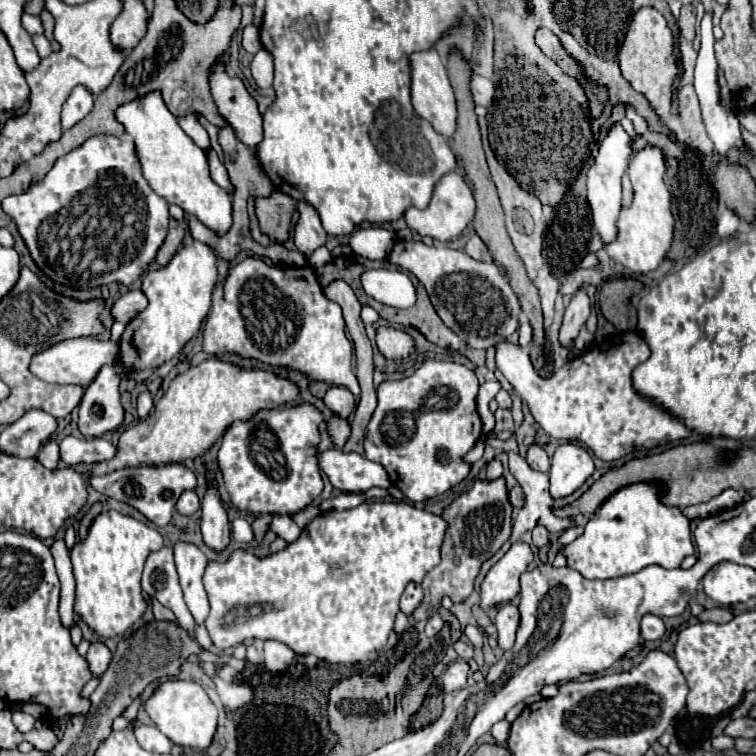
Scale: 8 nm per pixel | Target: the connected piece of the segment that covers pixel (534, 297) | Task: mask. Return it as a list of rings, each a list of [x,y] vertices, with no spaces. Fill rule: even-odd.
[[[451,55],[449,63],[447,63],[447,73],[449,73],[449,81],[453,85],[455,97],[457,97],[457,131],[451,137],[451,149],[453,149],[455,157],[457,157],[459,167],[465,173],[465,179],[467,179],[469,187],[473,189],[473,197],[475,197],[475,203],[477,203],[473,227],[475,227],[477,235],[485,241],[485,245],[489,247],[495,265],[507,275],[513,291],[517,293],[517,297],[521,301],[523,313],[529,317],[529,323],[533,327],[533,341],[531,341],[529,357],[533,361],[533,367],[541,369],[543,367],[543,315],[541,315],[539,293],[537,293],[537,287],[527,277],[525,265],[523,265],[519,253],[515,251],[515,247],[511,243],[511,237],[509,237],[507,229],[505,229],[505,215],[503,215],[503,209],[501,209],[501,203],[499,203],[499,197],[497,197],[497,191],[495,191],[495,183],[491,181],[491,175],[489,175],[489,169],[487,169],[487,163],[485,163],[485,153],[483,153],[483,147],[481,147],[481,135],[479,135],[479,127],[477,127],[477,115],[473,111],[473,97],[471,97],[471,91],[469,91],[471,67],[461,57]]]

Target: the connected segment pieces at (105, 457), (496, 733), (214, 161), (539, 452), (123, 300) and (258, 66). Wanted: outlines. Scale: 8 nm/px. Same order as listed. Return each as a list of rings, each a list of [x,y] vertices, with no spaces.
[[[65,437],[61,441],[61,461],[67,465],[77,463],[101,463],[109,461],[117,455],[117,447],[105,439],[77,439]]]
[[[499,721],[497,725],[493,725],[491,735],[495,737],[495,743],[497,743],[497,745],[505,745],[505,741],[507,741],[507,737],[509,737],[509,727],[511,727],[509,721]]]
[[[213,147],[207,149],[207,159],[209,159],[209,167],[211,167],[211,177],[213,177],[213,181],[215,181],[217,185],[221,185],[227,193],[233,193],[233,185],[229,183],[229,175],[227,175],[227,171],[225,171],[223,163],[219,161],[219,157],[217,157],[217,153],[215,153]]]
[[[529,445],[527,463],[537,471],[549,471],[549,467],[551,467],[549,457],[547,457],[547,453],[545,453],[545,449],[541,445]]]
[[[133,289],[133,291],[127,291],[125,295],[121,295],[117,299],[117,303],[113,305],[111,313],[115,317],[115,321],[121,321],[121,323],[127,323],[129,319],[133,319],[133,315],[141,313],[147,305],[147,297],[141,289]]]
[[[257,51],[251,61],[251,73],[259,89],[269,89],[273,81],[273,59],[267,51]]]

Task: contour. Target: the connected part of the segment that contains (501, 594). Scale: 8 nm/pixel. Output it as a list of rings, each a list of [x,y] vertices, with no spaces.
[[[513,543],[511,549],[489,569],[481,583],[481,607],[489,609],[509,603],[519,593],[519,577],[533,561],[527,543]]]

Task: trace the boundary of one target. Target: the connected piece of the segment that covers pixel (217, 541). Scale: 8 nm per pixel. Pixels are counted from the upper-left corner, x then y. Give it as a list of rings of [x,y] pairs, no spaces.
[[[209,467],[209,491],[201,503],[201,533],[203,533],[203,541],[209,549],[213,549],[215,553],[221,553],[231,539],[231,527],[229,527],[229,519],[227,513],[221,505],[219,493],[215,489],[213,483],[213,467]]]

